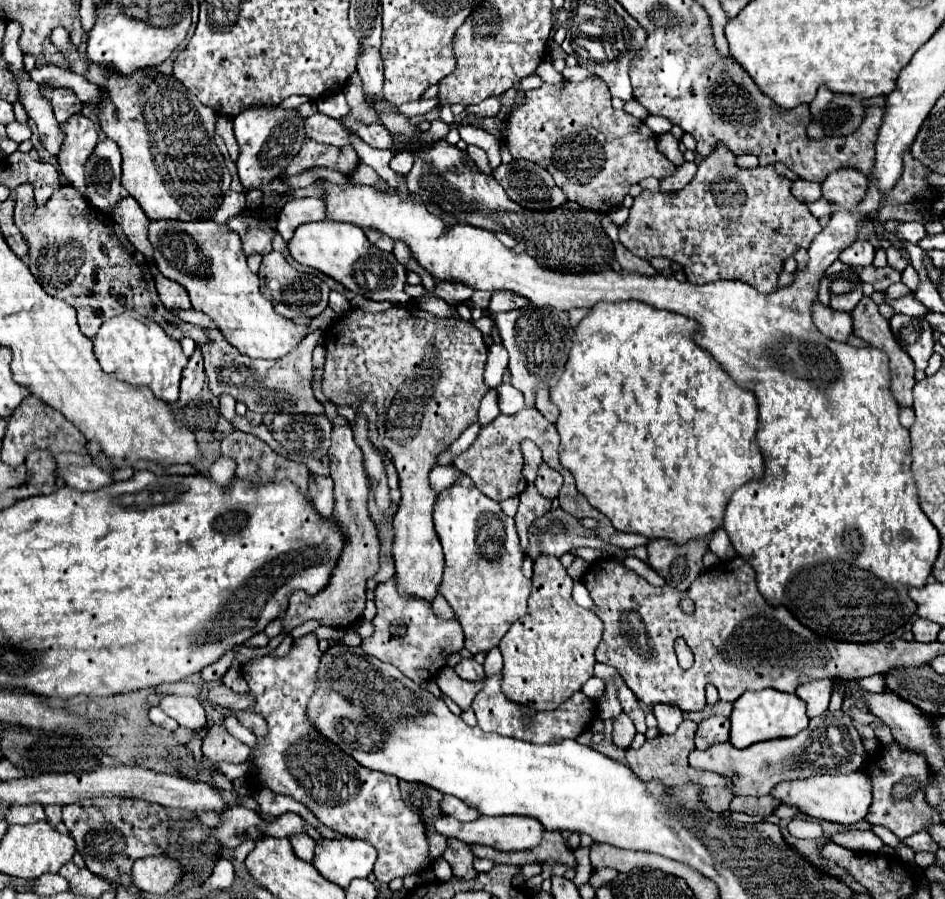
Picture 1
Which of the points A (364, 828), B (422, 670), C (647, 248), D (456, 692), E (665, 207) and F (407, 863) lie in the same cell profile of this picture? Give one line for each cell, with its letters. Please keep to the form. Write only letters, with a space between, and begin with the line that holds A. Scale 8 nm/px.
A F
B
C E
D

